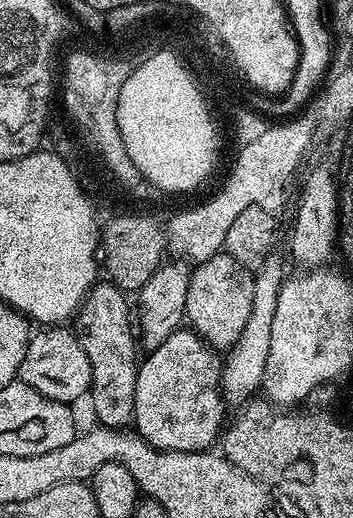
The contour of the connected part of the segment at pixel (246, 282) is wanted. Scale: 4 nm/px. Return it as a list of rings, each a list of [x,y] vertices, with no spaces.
[[[220,253],[192,268],[187,285],[185,319],[197,336],[218,352],[228,352],[239,341],[247,317],[251,317],[253,275],[235,257]]]

